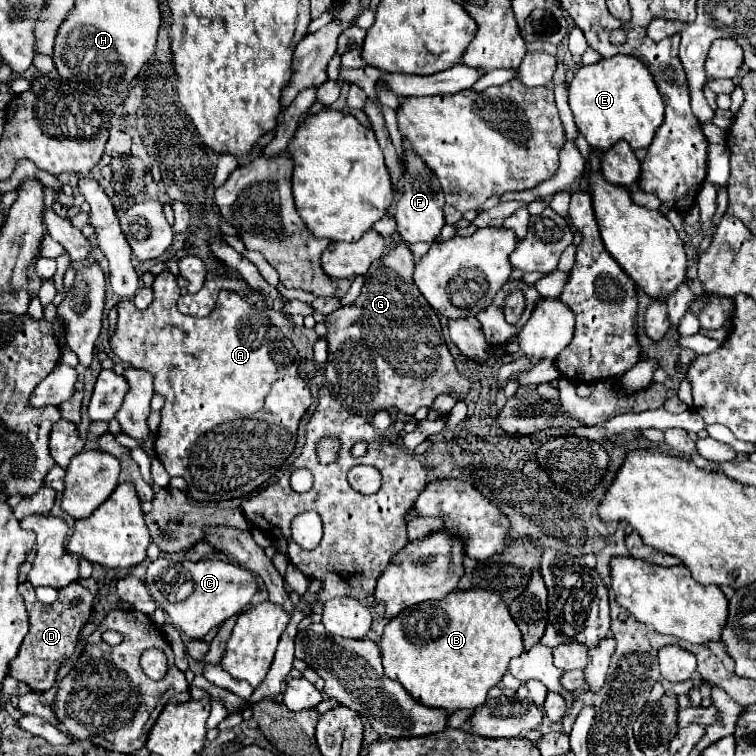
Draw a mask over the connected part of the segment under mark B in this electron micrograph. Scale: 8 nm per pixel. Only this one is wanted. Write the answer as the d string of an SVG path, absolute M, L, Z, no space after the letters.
M491 590L451 592L443 600L427 600L403 610L385 624L381 636L381 656L385 674L397 682L423 706L449 712L473 710L487 700L487 692L497 686L507 672L511 658L523 654L523 640L505 602Z

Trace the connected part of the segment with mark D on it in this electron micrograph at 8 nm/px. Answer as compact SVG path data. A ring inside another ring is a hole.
M29 582L19 584L19 594L23 596L29 612L29 632L21 642L17 658L11 660L13 668L9 666L9 676L27 684L33 692L45 692L57 682L57 670L67 658L73 656L79 632L89 624L93 616L93 594L77 582L65 586L65 590L59 590L59 598L49 606L37 600L35 588ZM75 600L77 606L73 606Z

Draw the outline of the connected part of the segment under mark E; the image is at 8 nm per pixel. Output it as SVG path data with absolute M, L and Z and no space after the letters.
M633 56L601 58L597 64L581 66L569 84L569 106L589 146L601 152L619 140L627 140L633 150L647 148L663 122L663 98L645 64Z

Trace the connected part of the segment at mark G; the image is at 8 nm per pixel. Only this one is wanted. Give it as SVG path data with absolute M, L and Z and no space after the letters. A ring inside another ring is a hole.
M395 242L373 266L369 268L369 274L365 274L365 282L361 288L361 294L355 302L337 308L335 312L325 316L327 326L327 342L329 342L329 358L325 368L325 378L333 386L335 394L343 400L343 404L353 412L379 412L379 410L391 410L397 408L405 414L415 414L421 406L431 406L431 402L439 394L455 394L465 396L471 390L469 376L461 374L457 370L457 364L443 340L439 316L435 310L425 302L423 294L417 290L413 282L413 268L415 258L413 252L405 242ZM377 330L407 330L409 334L403 336L401 332L389 340L383 338L379 342Z

